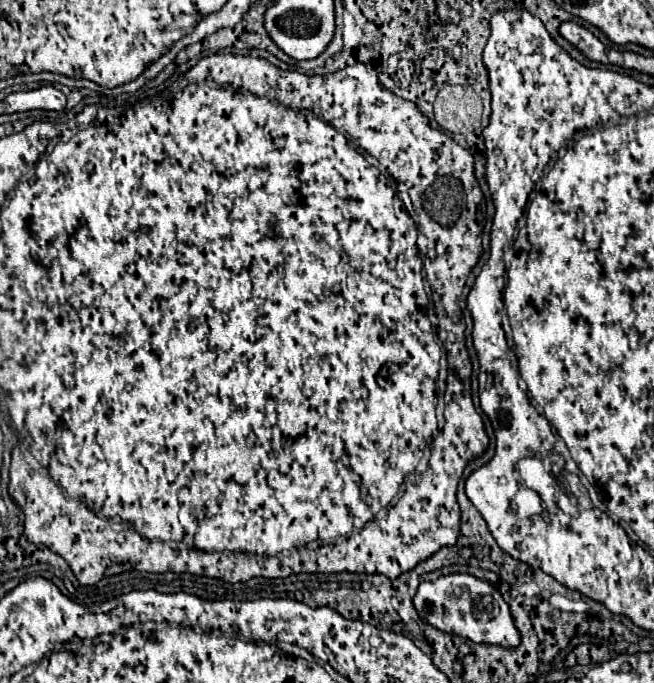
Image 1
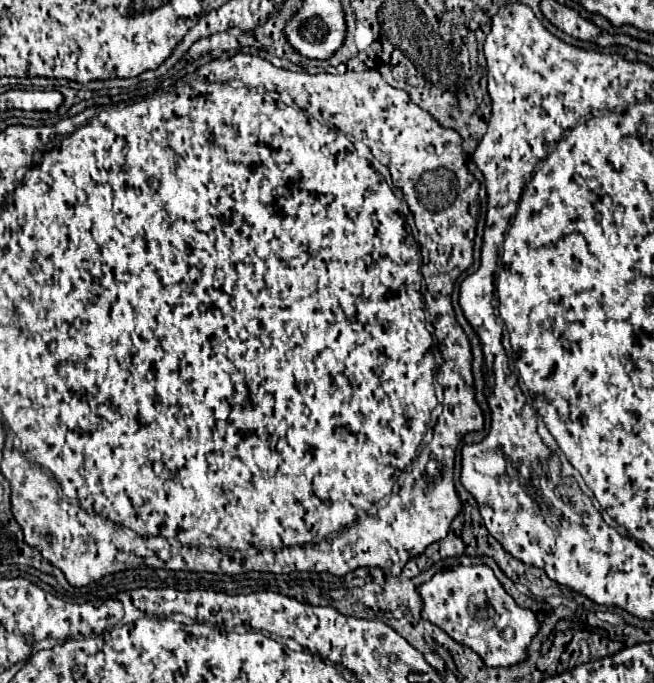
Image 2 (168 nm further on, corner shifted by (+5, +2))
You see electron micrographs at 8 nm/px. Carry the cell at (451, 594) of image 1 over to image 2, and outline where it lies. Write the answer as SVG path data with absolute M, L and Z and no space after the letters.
M487 564L437 572L429 582L419 586L419 594L423 598L421 616L447 632L455 642L469 646L487 666L515 666L527 660L527 646L539 632L539 620L503 590Z

